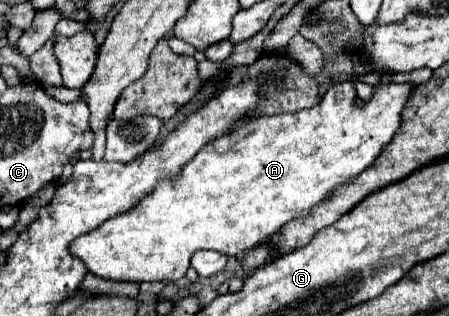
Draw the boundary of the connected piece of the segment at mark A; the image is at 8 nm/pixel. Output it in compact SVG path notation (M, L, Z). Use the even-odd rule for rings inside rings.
M352 82L332 84L320 106L300 110L294 114L256 116L242 122L234 132L228 132L208 146L204 146L182 176L174 182L160 182L156 190L144 198L136 208L106 220L96 230L82 234L70 244L70 252L78 256L86 268L106 280L120 282L176 282L184 278L190 268L190 256L196 250L216 250L226 256L242 256L244 252L266 244L284 224L302 218L326 202L334 188L354 180L384 152L402 124L402 110L414 92L414 84L380 82L368 104L358 104L358 94Z

